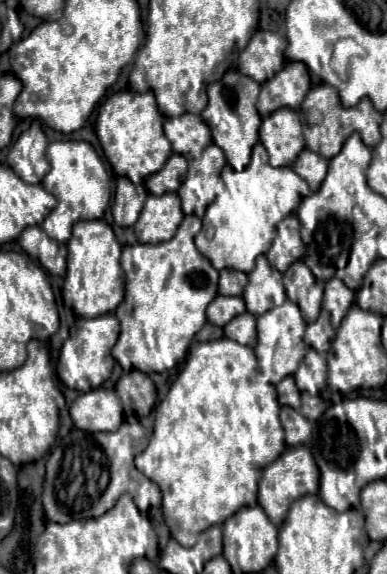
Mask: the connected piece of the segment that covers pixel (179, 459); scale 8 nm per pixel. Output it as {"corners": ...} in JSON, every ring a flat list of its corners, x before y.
{"corners":[[222,337,208,343,194,343,182,373,172,383,164,401,156,407,156,423,148,447,134,459,136,469,158,483,162,491,164,521,182,547,192,547,204,529,222,525,240,507,256,507,262,469,286,449,284,431,278,419,280,405,276,401,276,391,272,385,252,381,256,367,254,349,234,343,232,339]]}

